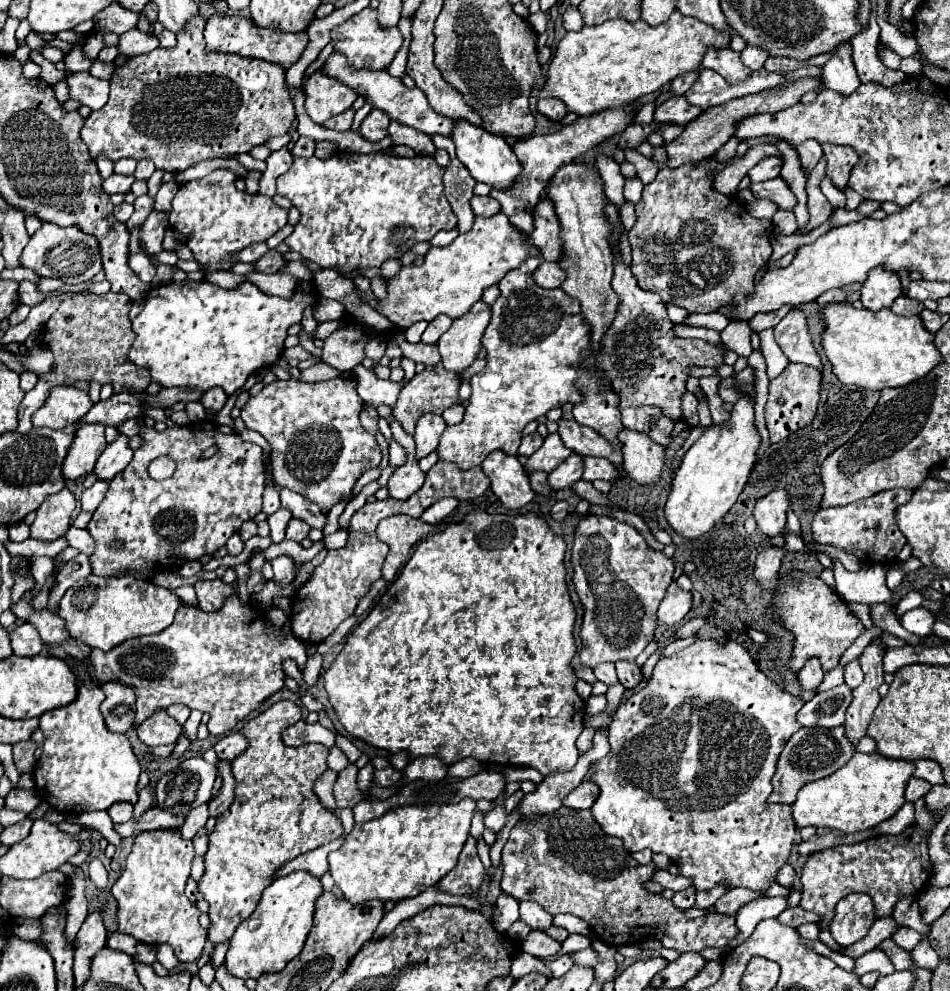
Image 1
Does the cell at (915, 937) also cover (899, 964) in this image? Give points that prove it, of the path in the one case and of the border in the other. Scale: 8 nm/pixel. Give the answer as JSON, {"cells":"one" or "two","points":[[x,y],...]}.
{"cells":"two","points":[[892,938],[894,942],[896,942],[896,944],[900,946],[900,948],[904,948],[906,952],[911,953]]}

